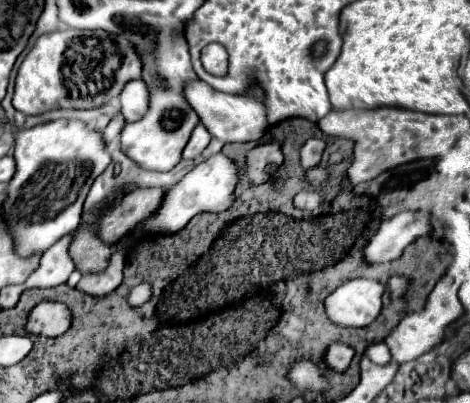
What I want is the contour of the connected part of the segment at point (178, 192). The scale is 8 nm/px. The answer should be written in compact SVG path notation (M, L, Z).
M216 154L216 156L208 158L206 162L202 162L200 166L196 166L192 172L188 172L176 186L172 186L162 202L160 212L156 212L154 218L148 218L148 222L138 226L134 232L154 232L156 234L160 228L164 228L170 234L176 234L196 214L226 212L236 200L236 196L234 196L236 184L238 184L238 166L224 154Z

